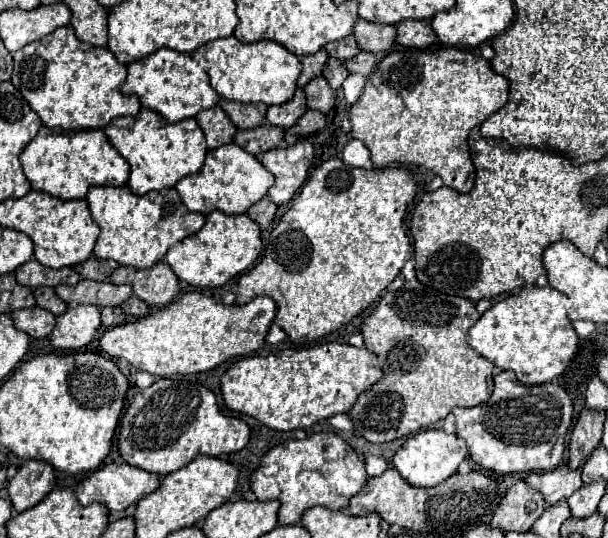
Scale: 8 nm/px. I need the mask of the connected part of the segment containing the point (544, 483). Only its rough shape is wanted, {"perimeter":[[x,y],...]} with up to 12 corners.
{"perimeter":[[567,466],[525,478],[547,506],[583,486],[581,472]]}

